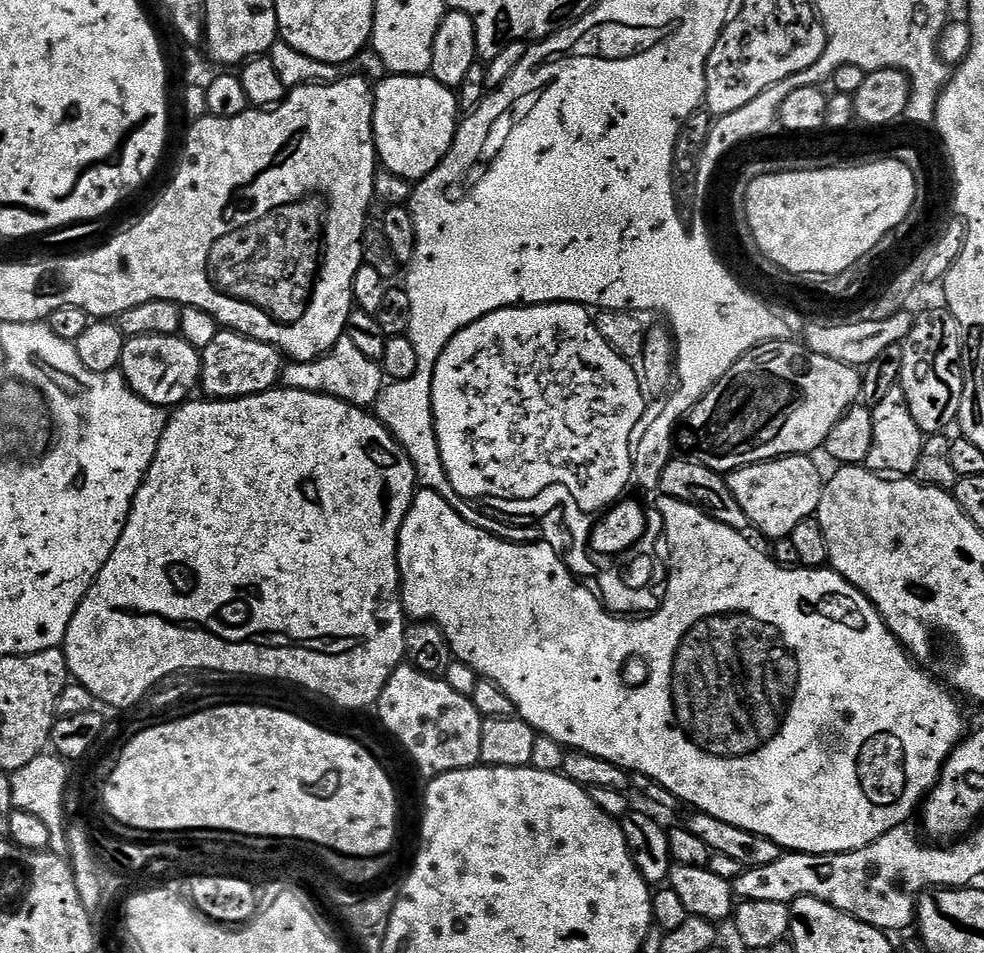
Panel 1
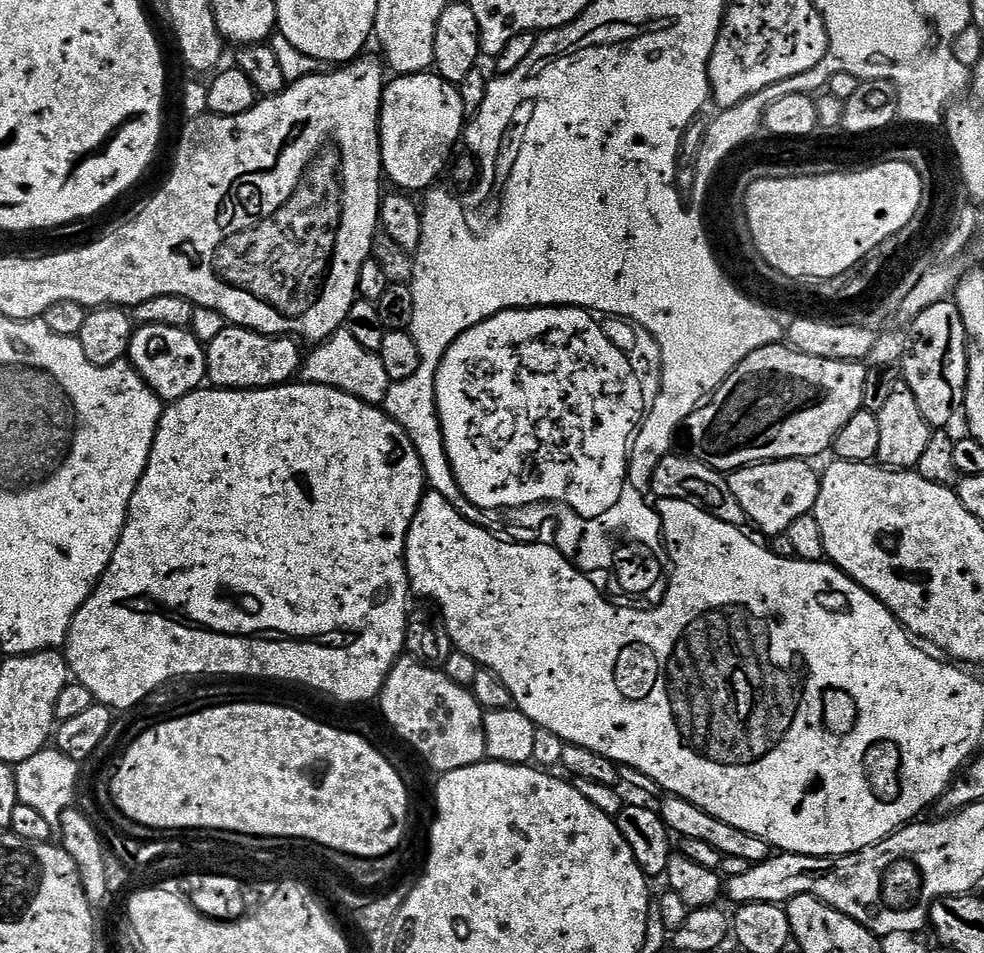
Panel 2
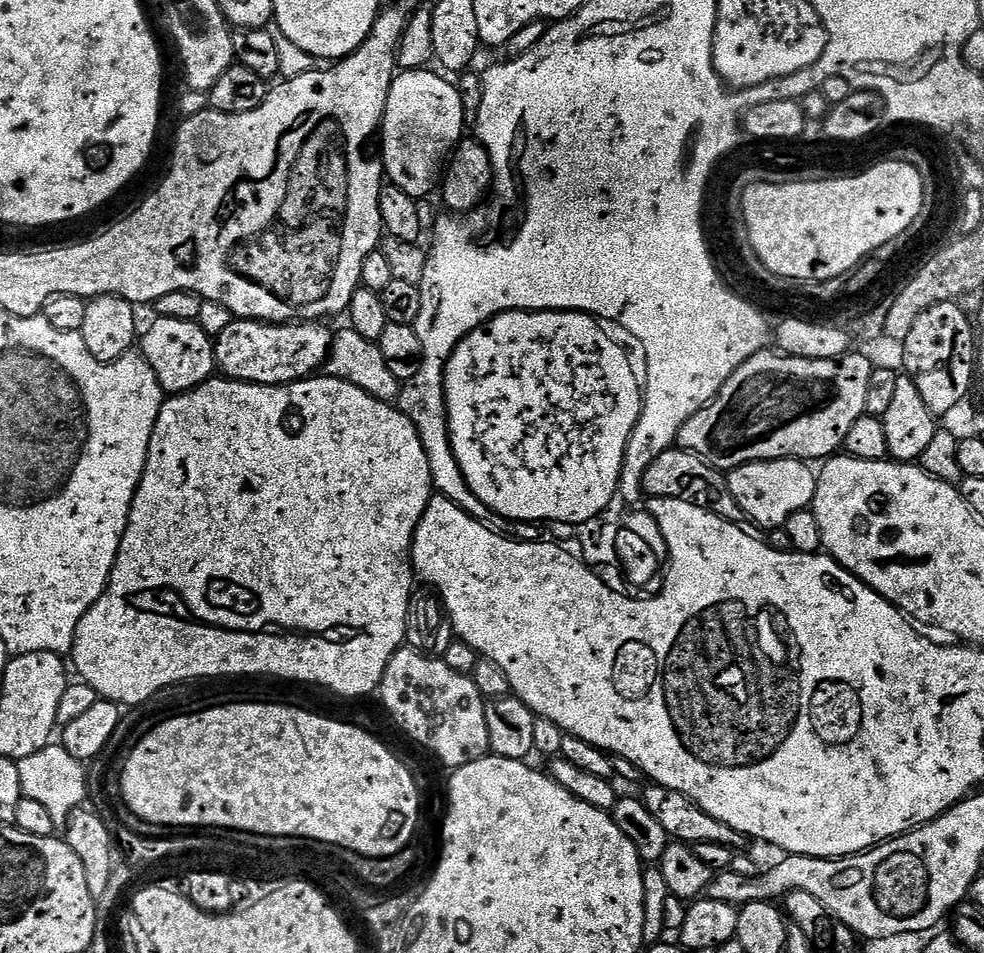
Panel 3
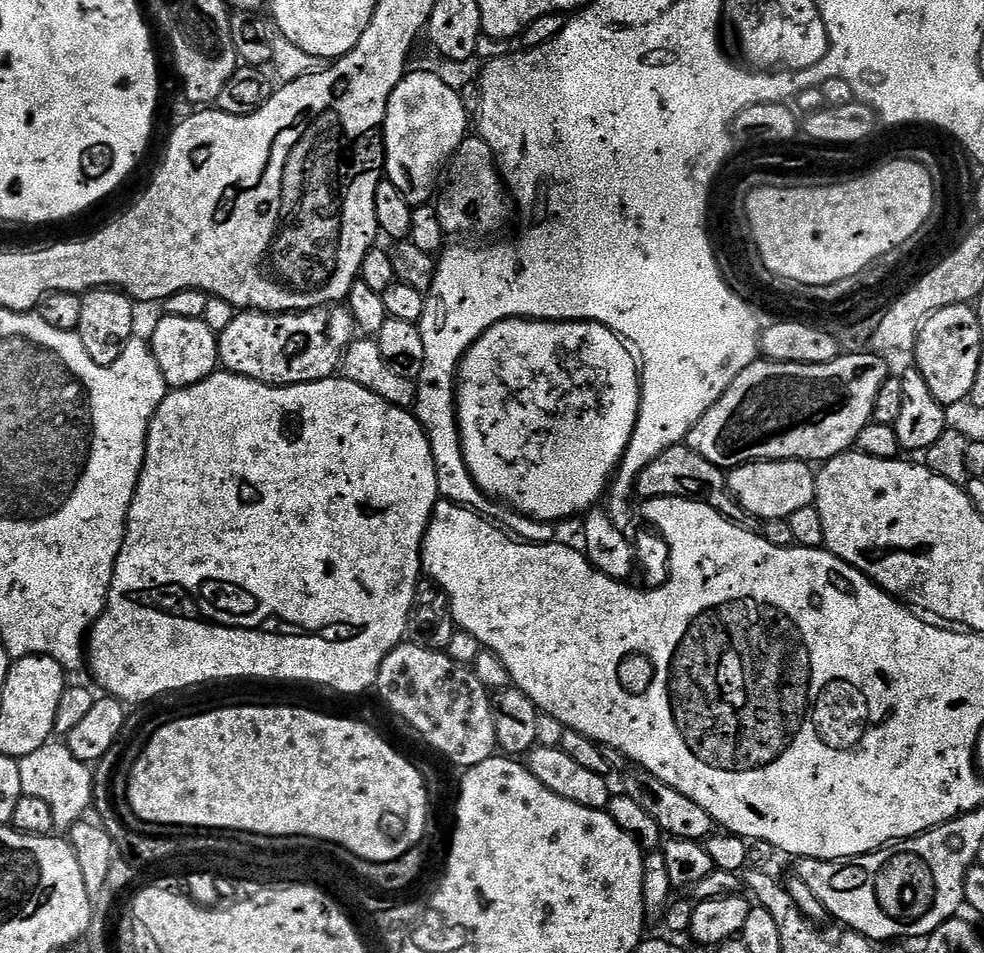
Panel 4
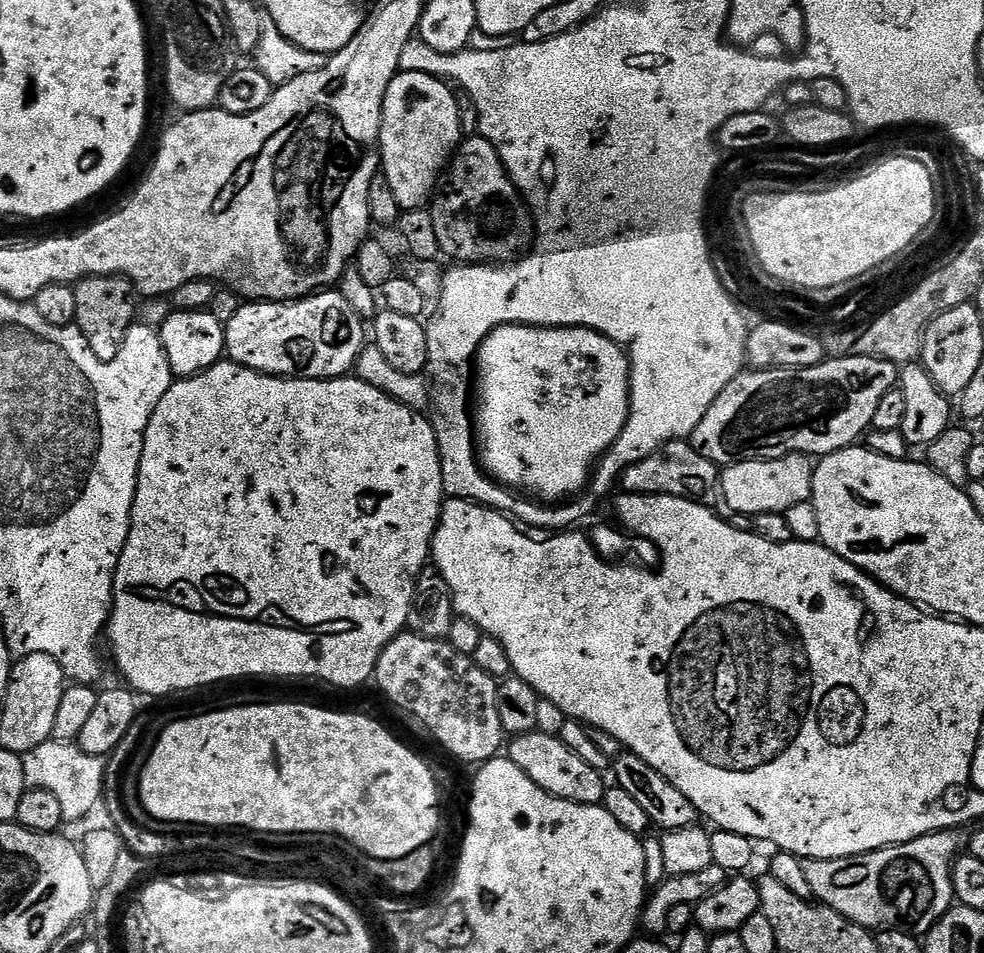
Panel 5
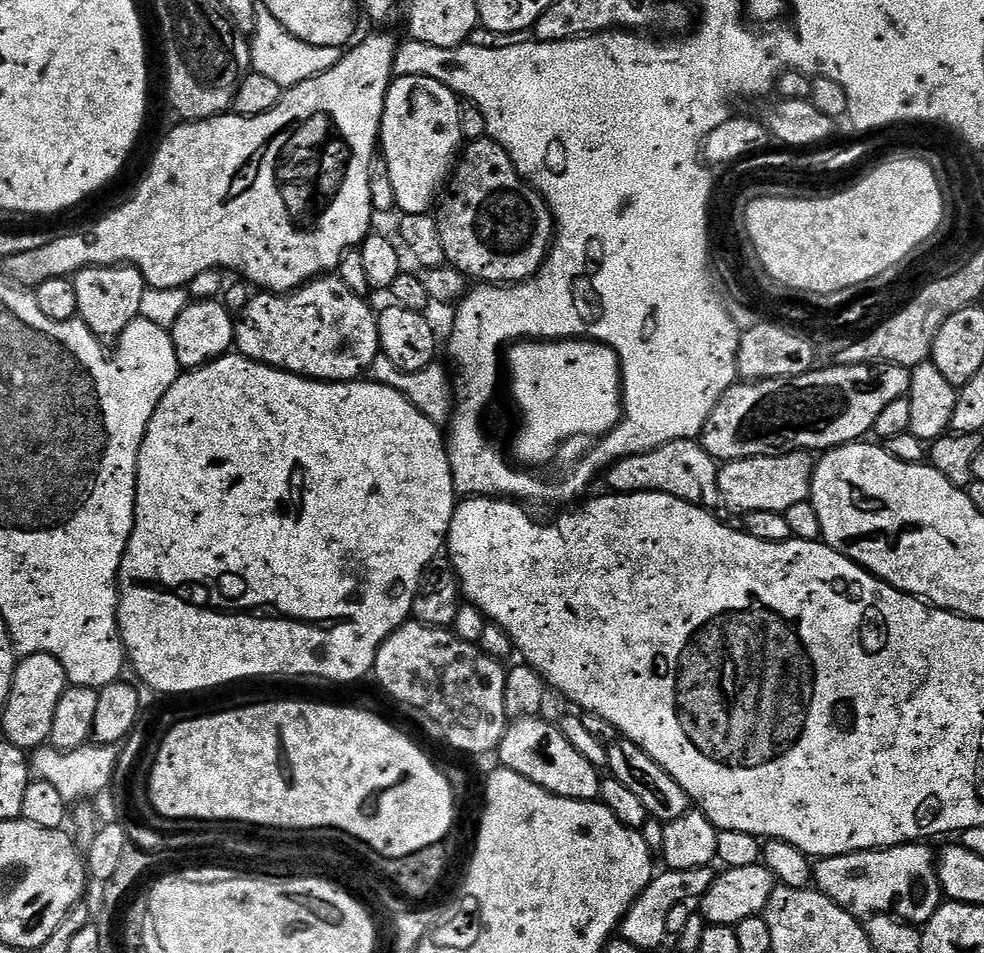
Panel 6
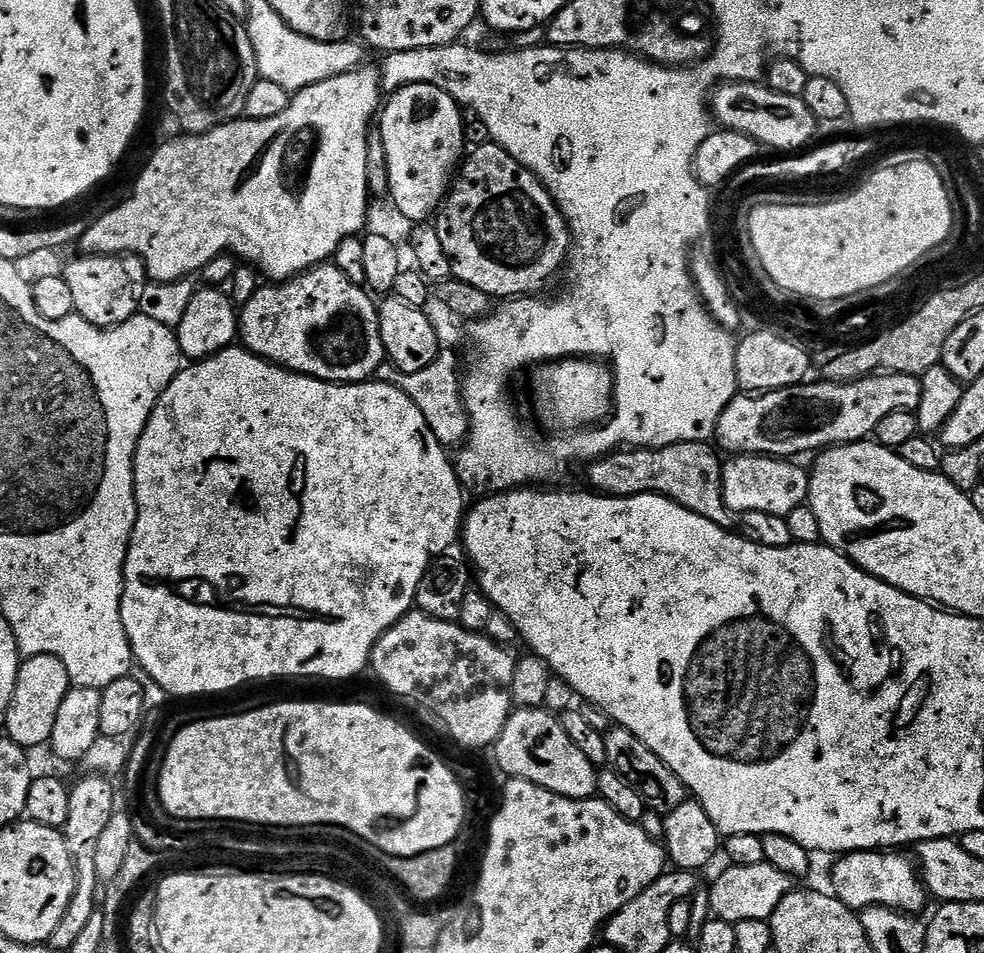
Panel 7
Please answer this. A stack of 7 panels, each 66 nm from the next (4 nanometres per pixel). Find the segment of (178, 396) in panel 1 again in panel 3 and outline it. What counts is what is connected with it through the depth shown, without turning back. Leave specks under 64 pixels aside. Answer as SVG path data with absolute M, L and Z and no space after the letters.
M165 316L153 321L145 332L143 329L138 340L138 351L150 366L150 370L154 370L165 393L191 392L199 384L205 384L206 381L213 379L217 371L214 340L206 334L206 330L202 330L200 324L195 320L178 322L178 318Z

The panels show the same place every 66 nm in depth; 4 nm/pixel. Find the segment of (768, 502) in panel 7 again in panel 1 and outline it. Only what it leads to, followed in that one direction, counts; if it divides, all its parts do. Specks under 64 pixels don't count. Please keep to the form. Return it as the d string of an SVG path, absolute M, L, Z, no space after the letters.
M811 455L807 456L780 456L776 460L763 460L760 464L747 464L745 468L735 468L730 473L727 473L726 479L728 485L730 486L730 494L734 494L734 498L738 498L738 506L742 506L742 510L746 510L746 518L748 519L749 525L753 529L757 528L758 531L761 532L764 536L769 536L769 541L775 542L778 540L783 540L785 538L791 537L792 531L794 530L794 526L798 526L798 522L802 522L803 520L810 520L815 517L816 511L818 510L818 506L820 505L820 495L824 493L825 481L820 480L820 472L816 469L816 464Z

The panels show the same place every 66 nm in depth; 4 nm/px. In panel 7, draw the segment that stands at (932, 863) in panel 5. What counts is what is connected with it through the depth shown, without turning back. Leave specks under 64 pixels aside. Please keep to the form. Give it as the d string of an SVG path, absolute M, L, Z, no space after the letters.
M873 850L871 852L849 852L847 854L841 855L839 857L840 860L836 865L832 868L832 888L831 891L836 895L839 900L841 900L847 908L853 910L863 910L865 908L895 908L898 912L906 912L909 914L920 914L920 911L924 908L924 903L927 900L930 900L929 893L926 891L924 886L924 881L922 879L921 873L918 871L917 865L915 863L912 864L907 860L906 857L900 856L904 854L897 854L892 850Z

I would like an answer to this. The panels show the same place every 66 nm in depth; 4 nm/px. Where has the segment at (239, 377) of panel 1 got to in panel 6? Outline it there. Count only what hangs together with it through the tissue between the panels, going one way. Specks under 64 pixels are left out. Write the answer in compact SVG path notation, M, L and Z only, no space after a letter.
M325 274L317 279L309 280L302 288L297 288L295 292L287 294L256 294L252 301L246 306L246 310L238 313L238 319L234 324L234 348L241 356L247 356L250 360L256 360L259 364L268 364L271 368L280 368L283 372L292 372L295 376L306 376L309 380L322 380L325 382L351 382L363 377L371 369L376 356L381 355L380 335L378 334L377 313L372 313L369 301L363 296L355 296L340 281L339 275Z

